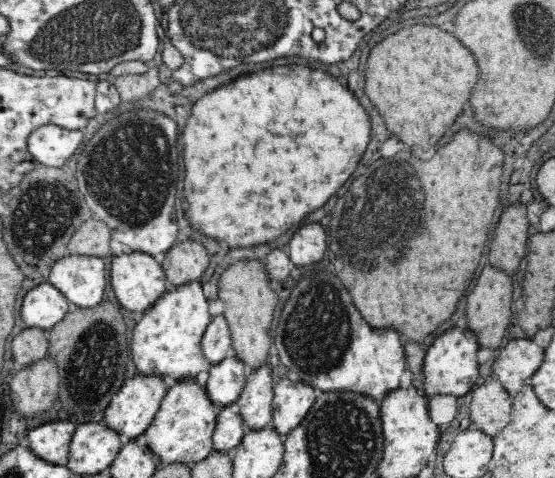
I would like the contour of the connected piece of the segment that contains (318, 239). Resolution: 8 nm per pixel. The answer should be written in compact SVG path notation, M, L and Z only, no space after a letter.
M308 224L308 226L302 226L292 236L288 256L292 258L294 266L298 266L298 268L310 266L310 264L316 264L324 258L326 244L328 242L326 242L326 234L324 234L322 226Z

